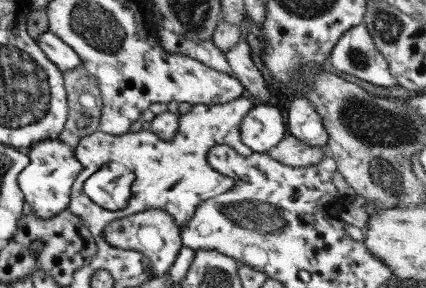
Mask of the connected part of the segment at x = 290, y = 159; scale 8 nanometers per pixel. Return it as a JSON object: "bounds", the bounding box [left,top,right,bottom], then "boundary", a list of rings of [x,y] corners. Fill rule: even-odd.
{"bounds":[265,134,328,168],"boundary":[[[286,134],[274,148],[265,151],[265,154],[282,165],[297,168],[314,165],[326,156],[328,151],[327,145],[312,148]]]}

